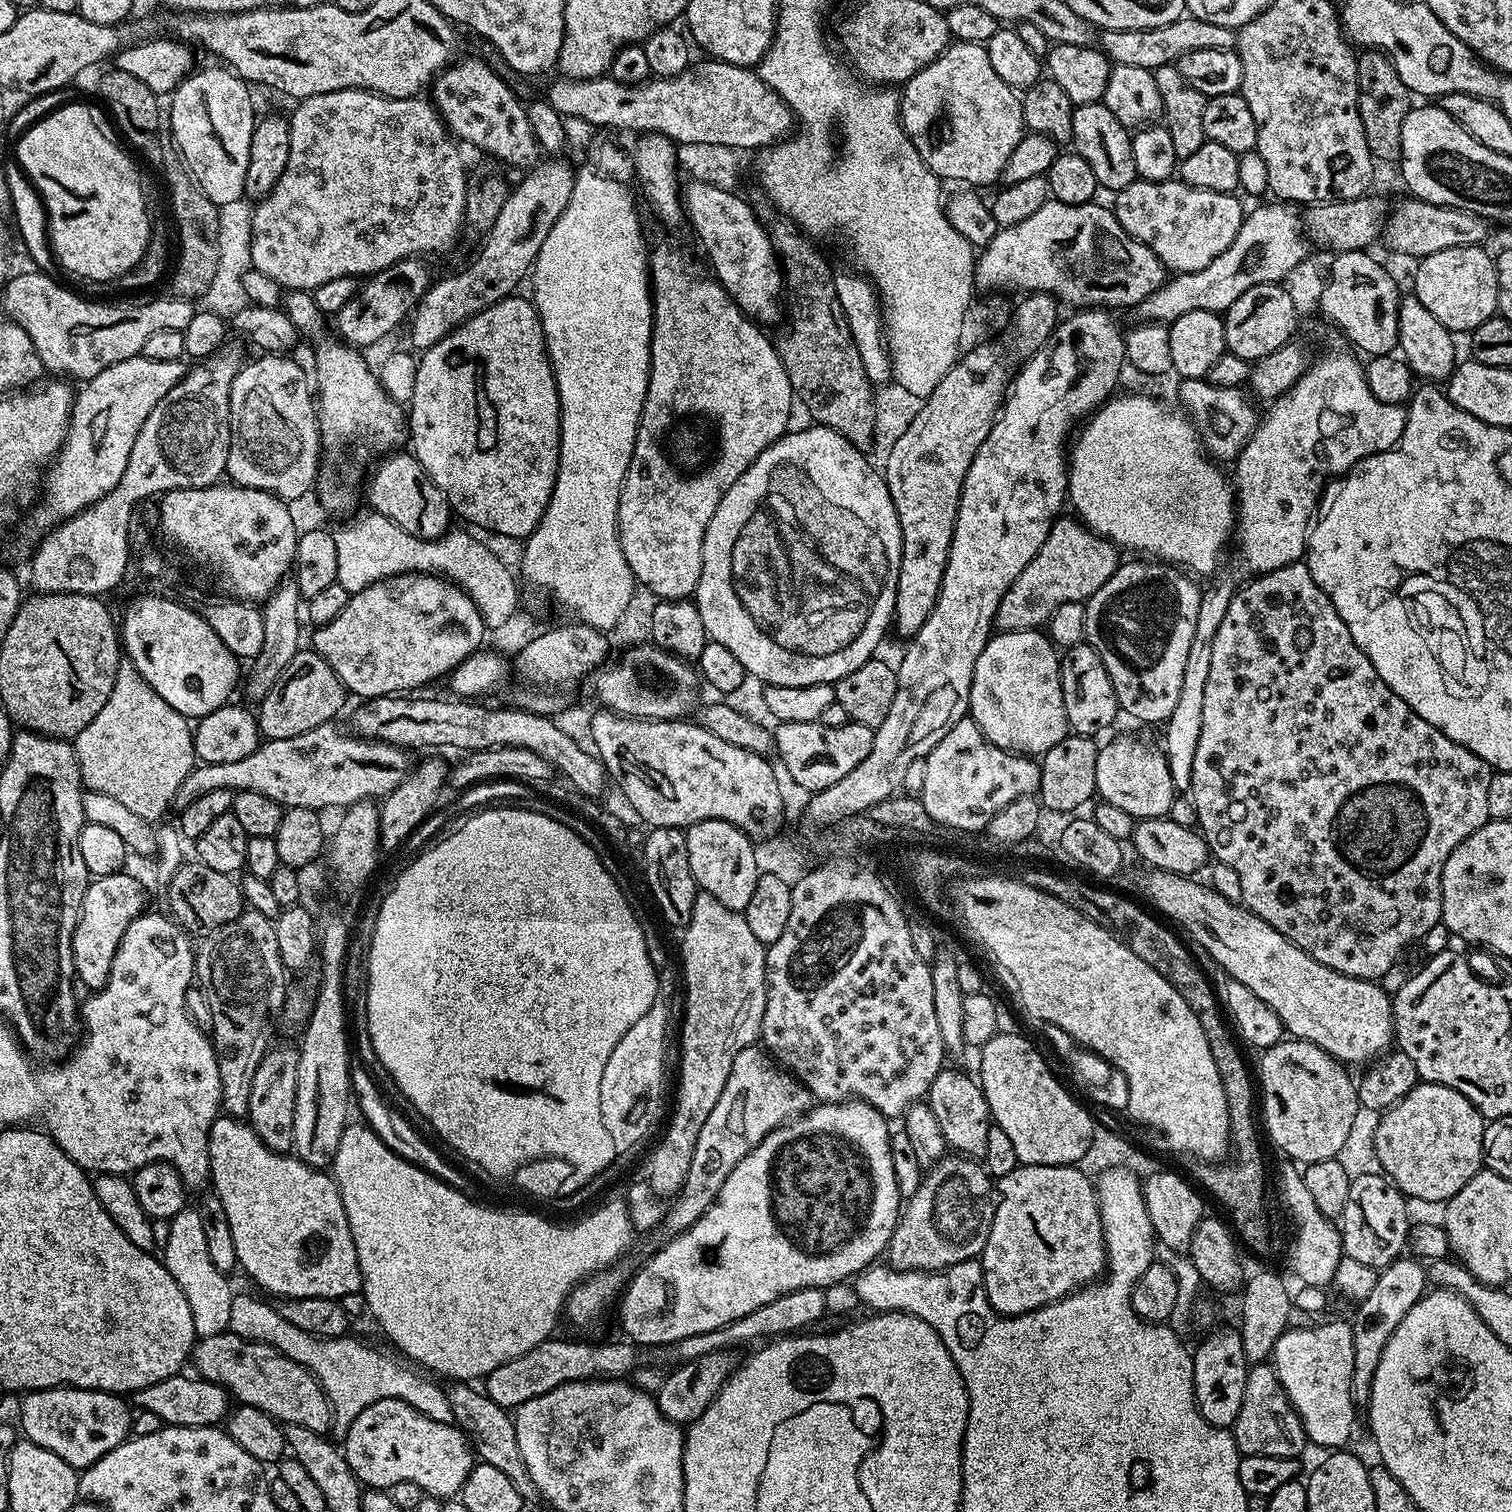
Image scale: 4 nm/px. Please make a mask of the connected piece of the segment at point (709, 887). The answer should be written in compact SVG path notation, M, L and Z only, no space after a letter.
M703 820L692 824L686 829L684 837L697 889L718 898L722 906L730 906L730 910L735 912L743 912L746 906L750 906L750 898L754 895L754 886L761 873L750 837L725 820Z

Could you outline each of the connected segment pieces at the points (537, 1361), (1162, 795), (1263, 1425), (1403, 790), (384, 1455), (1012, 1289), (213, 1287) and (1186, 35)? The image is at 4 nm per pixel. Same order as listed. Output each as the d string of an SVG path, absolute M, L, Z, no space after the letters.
M556 1339L544 1340L534 1346L534 1350L526 1350L526 1354L518 1354L518 1358L510 1358L510 1362L502 1362L490 1370L490 1374L483 1377L482 1391L498 1406L515 1410L530 1402L530 1398L538 1398L563 1384L597 1378L627 1377L635 1373L642 1360L636 1353L637 1345L632 1342L586 1344L582 1340Z
M1120 736L1108 745L1103 745L1098 754L1098 770L1096 771L1096 790L1099 799L1105 804L1118 806L1118 810L1126 810L1134 818L1167 817L1172 810L1172 802L1177 799L1176 787L1172 784L1168 763L1163 751L1151 748L1140 740L1131 740L1128 736Z
M1268 1362L1249 1367L1246 1394L1242 1394L1242 1410L1238 1410L1230 1431L1236 1439L1238 1450L1245 1456L1296 1458L1304 1444L1309 1443L1300 1416L1288 1401L1284 1387L1278 1382L1275 1368Z
M1307 563L1287 564L1273 572L1257 575L1241 592L1240 589L1233 591L1232 601L1222 618L1222 626L1218 626L1218 634L1214 634L1214 646L1210 650L1210 679L1206 682L1206 699L1202 706L1202 735L1198 738L1198 750L1194 753L1190 799L1192 805L1196 807L1196 822L1205 842L1208 843L1209 853L1215 859L1217 856L1236 875L1236 880L1240 883L1241 897L1239 896L1239 899L1242 901L1243 907L1249 908L1258 918L1270 922L1270 926L1274 926L1274 930L1278 930L1278 934L1282 934L1287 940L1294 942L1294 946L1306 950L1306 954L1310 954L1315 960L1325 964L1327 968L1359 980L1379 981L1380 977L1386 974L1386 970L1397 967L1399 960L1396 959L1399 958L1400 951L1407 944L1414 943L1419 936L1426 935L1435 924L1441 923L1442 890L1440 883L1442 882L1442 870L1446 866L1446 858L1450 858L1450 854L1467 836L1474 834L1482 825L1488 823L1486 793L1490 787L1493 771L1485 760L1478 758L1478 754L1466 750L1461 744L1454 742L1446 734L1442 734L1442 730L1430 726L1430 722L1426 722L1426 718L1414 714L1414 710L1410 710L1410 706L1406 706L1406 702L1402 702L1402 698L1398 698L1398 694L1394 694L1394 690L1390 690L1390 686L1386 686L1386 682L1382 682L1382 678L1378 674L1378 670L1374 670L1370 658L1366 658L1366 654L1362 654L1362 650L1356 645L1354 638L1350 638L1350 630L1346 630L1346 622L1342 622L1342 618L1338 618L1338 610L1334 610L1330 598L1314 582Z
M379 1400L366 1406L342 1440L357 1444L356 1453L349 1459L350 1470L361 1485L372 1490L391 1490L398 1482L414 1482L429 1496L452 1498L466 1482L474 1463L474 1449L459 1427L434 1422L434 1418L401 1400Z
M1026 1164L1015 1168L1010 1174L999 1177L998 1199L994 1204L990 1234L986 1238L984 1251L978 1259L984 1271L984 1289L986 1298L992 1309L1002 1316L1020 1316L1023 1312L1033 1312L1044 1304L1052 1304L1062 1297L1075 1292L1077 1288L1085 1287L1103 1277L1106 1272L1108 1255L1104 1249L1104 1231L1100 1221L1100 1204L1096 1200L1096 1185L1084 1172L1079 1172L1079 1167L1066 1164Z
M185 1208L169 1223L168 1242L162 1248L162 1259L190 1304L197 1337L204 1339L227 1331L235 1293L227 1281L227 1275L217 1270L207 1253L206 1234L202 1229L199 1209Z
M1185 14L1179 20L1170 22L1166 26L1157 28L1139 28L1138 30L1104 30L1099 33L1098 44L1105 56L1112 64L1125 64L1126 66L1142 66L1155 70L1158 66L1166 66L1179 61L1180 57L1194 50L1232 50L1236 46L1236 32L1226 26L1214 26L1214 22L1197 20L1191 14Z

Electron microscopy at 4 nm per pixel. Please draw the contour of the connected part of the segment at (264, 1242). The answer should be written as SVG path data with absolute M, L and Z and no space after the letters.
M227 1114L216 1117L216 1121L208 1127L208 1170L210 1173L211 1191L222 1202L222 1210L226 1210L226 1222L230 1222L230 1234L234 1238L234 1250L236 1251L237 1265L257 1284L269 1292L269 1297L275 1298L345 1298L351 1292L359 1293L362 1285L360 1282L360 1267L358 1266L358 1254L354 1250L354 1238L350 1234L350 1222L346 1218L346 1210L342 1206L340 1191L335 1179L327 1171L312 1168L306 1162L302 1162L295 1154L285 1154L270 1150L258 1138L247 1119L237 1118Z

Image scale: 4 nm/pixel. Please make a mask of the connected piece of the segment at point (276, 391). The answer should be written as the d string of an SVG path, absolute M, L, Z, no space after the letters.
M264 354L261 360L252 360L241 367L240 373L234 378L230 386L230 422L232 423L232 433L230 434L230 454L228 455L227 479L234 484L241 484L243 488L257 488L273 492L280 500L295 502L300 500L308 491L313 491L318 480L318 473L321 471L320 452L322 456L322 445L320 443L320 426L318 423L318 408L314 403L314 392L310 387L310 376L303 372L288 354Z

